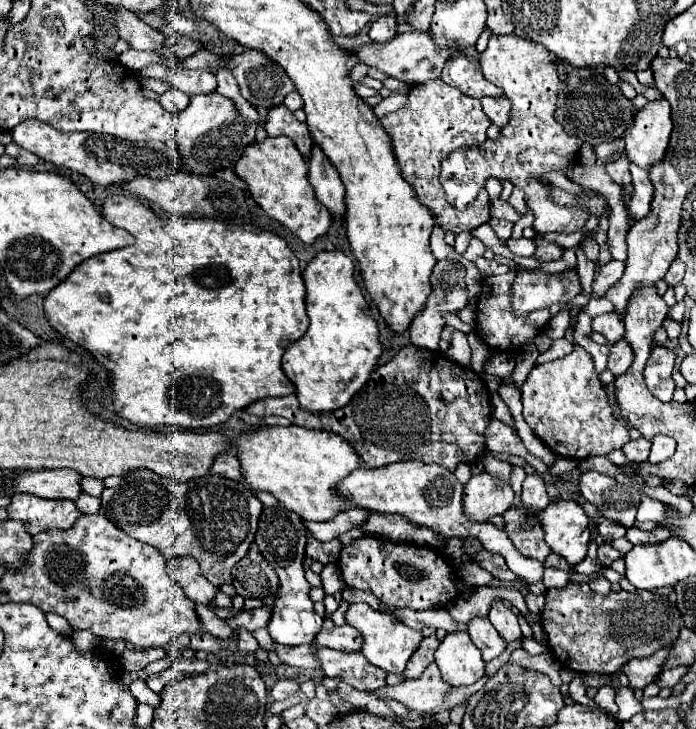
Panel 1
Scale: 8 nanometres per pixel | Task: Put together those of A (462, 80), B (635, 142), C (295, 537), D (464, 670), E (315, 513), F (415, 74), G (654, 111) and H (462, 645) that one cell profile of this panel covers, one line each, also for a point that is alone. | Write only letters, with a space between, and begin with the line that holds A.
A
B G
C
D H
E
F

